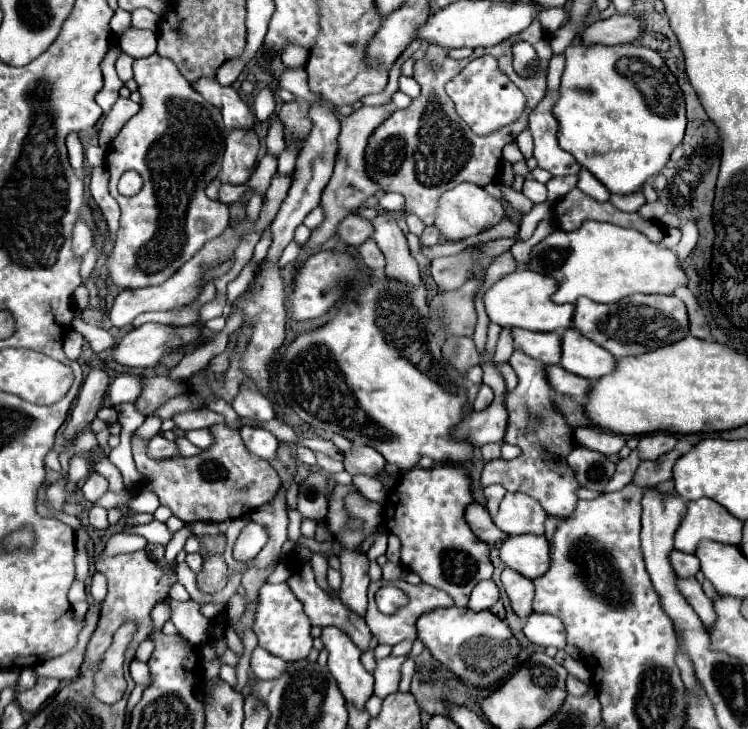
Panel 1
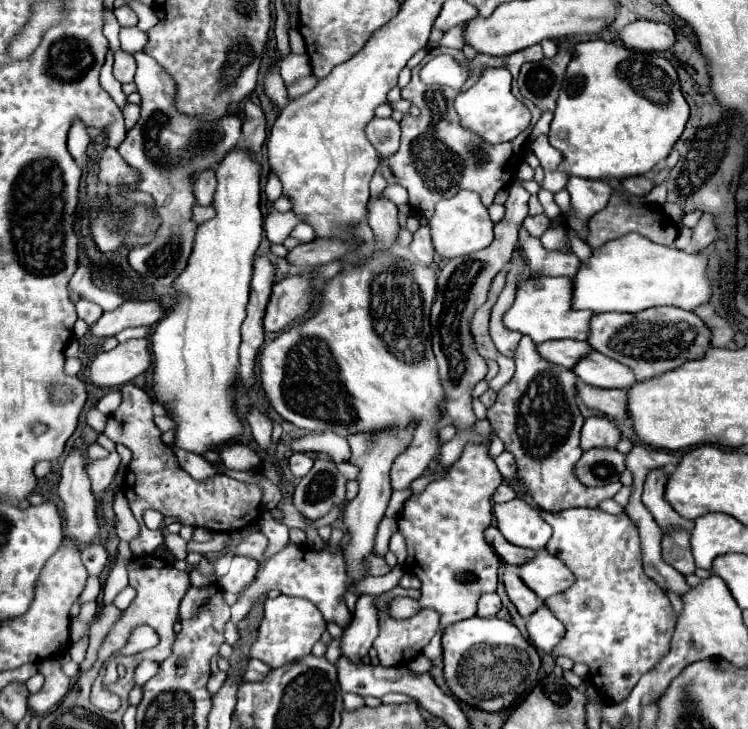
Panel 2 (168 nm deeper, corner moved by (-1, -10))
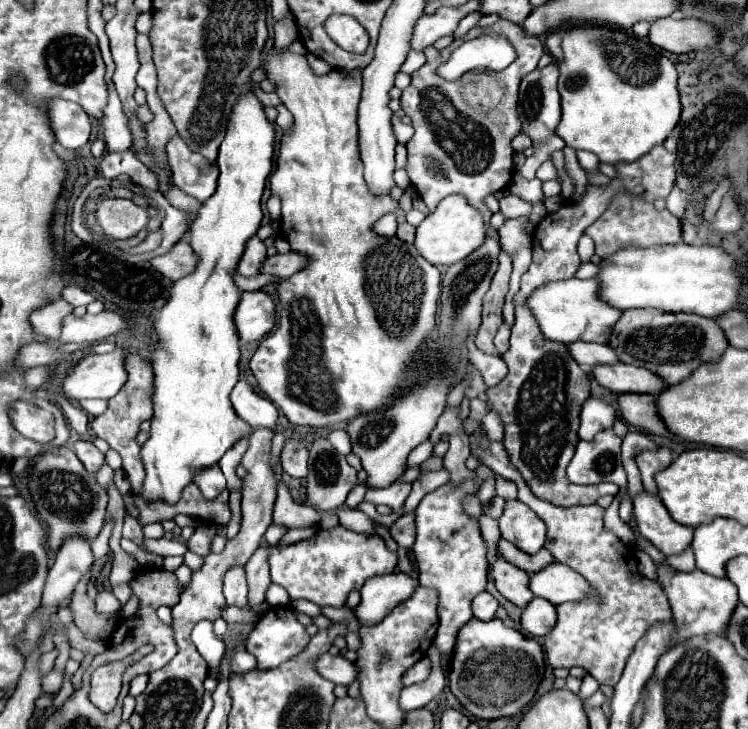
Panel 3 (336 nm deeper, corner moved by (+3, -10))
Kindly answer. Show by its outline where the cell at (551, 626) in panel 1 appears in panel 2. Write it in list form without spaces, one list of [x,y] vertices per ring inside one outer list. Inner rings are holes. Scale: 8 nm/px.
[[[539,606],[527,620],[529,638],[535,648],[551,652],[565,634],[565,626],[553,616],[547,606]]]

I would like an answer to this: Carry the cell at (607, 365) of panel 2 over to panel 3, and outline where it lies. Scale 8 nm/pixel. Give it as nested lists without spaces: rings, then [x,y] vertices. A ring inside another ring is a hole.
[[[599,364],[591,368],[593,378],[611,392],[647,392],[657,394],[665,388],[665,382],[655,376],[653,372],[647,372],[645,368],[631,366],[631,364]]]

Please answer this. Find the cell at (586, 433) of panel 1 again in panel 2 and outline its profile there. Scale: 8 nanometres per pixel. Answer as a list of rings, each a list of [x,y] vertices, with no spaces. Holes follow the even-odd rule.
[[[591,416],[581,430],[581,448],[615,448],[621,438],[619,428],[605,416]]]

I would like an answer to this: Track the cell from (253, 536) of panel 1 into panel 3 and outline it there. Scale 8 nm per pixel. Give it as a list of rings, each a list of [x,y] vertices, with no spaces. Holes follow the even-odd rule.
[[[233,566],[223,576],[223,594],[227,604],[235,604],[239,608],[247,606],[247,578],[243,566]]]

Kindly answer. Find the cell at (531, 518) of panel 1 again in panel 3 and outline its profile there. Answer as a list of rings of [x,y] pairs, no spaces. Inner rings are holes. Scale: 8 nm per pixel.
[[[519,500],[505,502],[505,510],[499,518],[499,528],[505,540],[527,554],[535,554],[545,544],[545,522],[541,522],[541,518]]]

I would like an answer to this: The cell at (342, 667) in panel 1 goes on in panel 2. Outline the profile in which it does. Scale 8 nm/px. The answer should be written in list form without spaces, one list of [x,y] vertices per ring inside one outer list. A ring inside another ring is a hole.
[[[363,594],[357,602],[363,602],[363,610],[355,610],[351,624],[345,628],[341,636],[343,656],[349,656],[353,662],[361,662],[367,656],[373,640],[379,634],[379,608],[373,602],[375,596]]]

